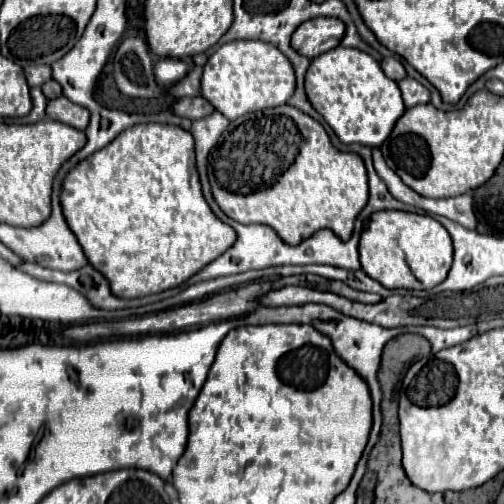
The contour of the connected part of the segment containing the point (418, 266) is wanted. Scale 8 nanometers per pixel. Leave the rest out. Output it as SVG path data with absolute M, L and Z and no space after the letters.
M382 210L370 216L360 238L362 270L386 288L430 290L444 282L452 266L452 238L444 226L428 214Z

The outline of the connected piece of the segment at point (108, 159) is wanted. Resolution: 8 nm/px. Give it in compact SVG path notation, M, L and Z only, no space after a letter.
M138 124L132 126L128 130L124 130L114 142L110 142L106 148L94 152L92 156L88 156L86 160L82 160L80 164L76 164L68 176L64 178L64 186L62 186L62 208L64 208L64 216L66 222L70 226L70 230L76 234L88 262L104 272L104 276L110 280L110 288L116 296L120 298L138 298L138 296L148 296L148 294L158 294L164 292L168 288L176 288L180 284L184 284L190 276L194 276L196 272L200 272L206 264L210 264L212 260L216 260L218 256L222 256L234 242L236 242L236 232L232 226L224 224L208 206L208 202L204 200L202 194L202 184L200 184L200 176L198 176L198 168L196 168L196 152L194 152L194 136L174 124Z

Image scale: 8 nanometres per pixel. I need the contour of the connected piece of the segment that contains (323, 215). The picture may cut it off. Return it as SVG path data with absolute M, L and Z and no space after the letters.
M284 104L284 106L276 106L272 110L258 110L258 112L252 112L252 114L246 114L246 116L240 116L236 118L234 122L230 122L230 126L224 130L224 134L220 136L220 142L218 146L210 152L210 184L212 184L212 194L214 194L214 200L218 202L218 206L236 222L240 224L268 224L272 226L278 236L288 242L288 244L300 244L302 240L310 238L316 230L322 230L322 228L330 228L332 232L336 232L344 242L352 236L352 230L354 230L354 220L356 216L360 214L360 210L366 206L368 202L368 176L366 176L366 166L364 166L364 160L358 156L358 154L352 154L352 152L340 152L332 146L330 142L330 136L328 132L324 130L324 126L314 120L312 116L308 114L300 114L300 110L292 110L292 106Z

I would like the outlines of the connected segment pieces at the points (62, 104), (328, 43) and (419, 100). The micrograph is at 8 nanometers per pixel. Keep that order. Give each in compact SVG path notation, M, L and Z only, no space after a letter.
M64 96L54 98L54 100L48 102L46 116L56 120L56 122L68 124L76 130L86 130L88 122L90 122L90 112L82 106L76 106L74 102L68 102L68 98L64 98Z
M312 18L296 28L292 34L292 48L312 60L326 50L340 46L344 34L346 24L338 18Z
M404 78L400 84L402 90L402 98L406 108L418 106L418 104L428 104L430 102L430 90L426 86L422 86L418 80L414 78Z

